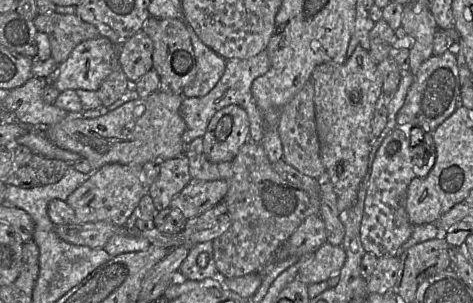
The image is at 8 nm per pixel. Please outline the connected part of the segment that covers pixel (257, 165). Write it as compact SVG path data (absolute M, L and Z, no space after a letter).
M198 137L186 146L185 155L192 179L224 180L228 184L222 202L227 206L231 226L212 240L213 257L221 278L238 278L259 272L306 217L319 215L320 198L310 198L307 192L282 178L273 169L261 142L248 140L233 160L213 163L205 156L203 137Z

